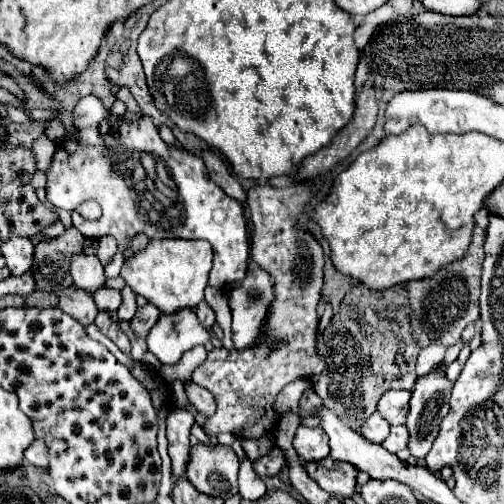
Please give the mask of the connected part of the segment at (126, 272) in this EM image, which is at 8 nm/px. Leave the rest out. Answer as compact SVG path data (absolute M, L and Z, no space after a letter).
M163 239L149 241L149 245L131 255L123 269L121 277L133 289L135 295L145 297L165 315L175 315L181 309L195 309L203 301L203 289L207 287L211 271L213 249L207 241L185 241L185 239Z

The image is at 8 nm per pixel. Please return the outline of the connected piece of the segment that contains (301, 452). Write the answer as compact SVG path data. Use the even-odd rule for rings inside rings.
M299 427L293 439L293 447L303 461L321 461L329 455L329 439L321 429Z

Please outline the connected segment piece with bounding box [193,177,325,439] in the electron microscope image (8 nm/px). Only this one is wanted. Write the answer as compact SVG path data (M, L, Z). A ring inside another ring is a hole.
M287 177L277 179L277 187L263 183L247 191L247 205L251 209L251 221L255 225L251 259L267 269L275 281L275 301L267 319L269 339L279 341L287 337L287 343L279 343L277 349L269 341L253 349L216 349L207 353L207 359L193 371L193 381L205 387L217 401L217 413L203 425L207 435L233 433L245 439L259 439L273 429L277 413L273 401L277 393L291 381L313 377L325 367L325 359L317 355L317 305L321 301L323 283L323 249L309 235L295 231L297 213L303 211L307 201L315 195L315 187L309 183L295 183Z

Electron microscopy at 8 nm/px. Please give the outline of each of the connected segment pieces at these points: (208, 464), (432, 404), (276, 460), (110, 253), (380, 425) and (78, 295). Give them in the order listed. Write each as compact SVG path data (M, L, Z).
M199 443L191 451L187 481L201 493L211 497L233 497L237 487L239 459L231 447Z
M439 369L429 371L413 385L413 397L409 401L409 413L407 413L405 427L409 429L409 445L407 447L415 459L423 459L429 453L429 449L439 433L441 421L449 413L451 389L453 389L453 383L445 377L445 371L439 371Z
M277 447L269 455L261 457L257 463L253 463L255 473L261 475L261 477L263 475L277 475L283 465L285 465L285 457L283 457L283 451L277 449Z
M103 237L103 239L99 241L99 247L97 247L97 253L95 253L95 255L97 255L97 259L101 261L101 265L105 267L107 263L113 261L115 251L117 251L115 239L113 239L113 237Z
M373 413L371 417L365 419L359 433L361 433L361 437L365 437L371 443L383 443L385 437L389 435L389 423L379 413Z
M81 289L71 291L69 295L59 297L59 305L57 305L63 313L71 315L73 319L77 319L81 325L89 325L95 321L95 315L99 313L91 293L83 293Z

